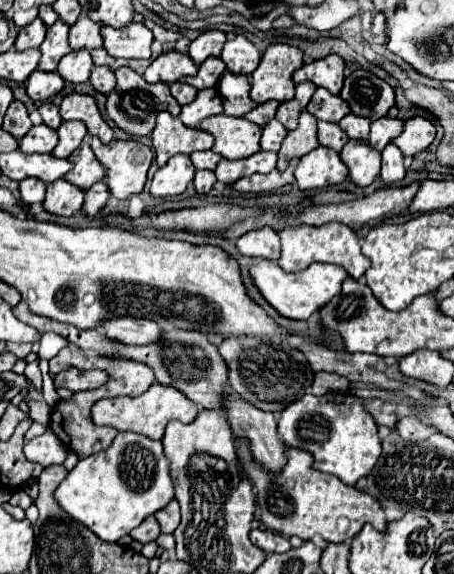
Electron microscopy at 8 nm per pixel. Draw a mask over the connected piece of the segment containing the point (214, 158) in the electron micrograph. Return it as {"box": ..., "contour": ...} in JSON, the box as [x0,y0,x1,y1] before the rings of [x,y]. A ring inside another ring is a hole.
{"box":[190,150,222,170],"contour":[[[204,150],[204,152],[190,154],[190,158],[192,158],[192,164],[194,164],[196,170],[214,170],[222,156],[212,152],[212,150]]]}

